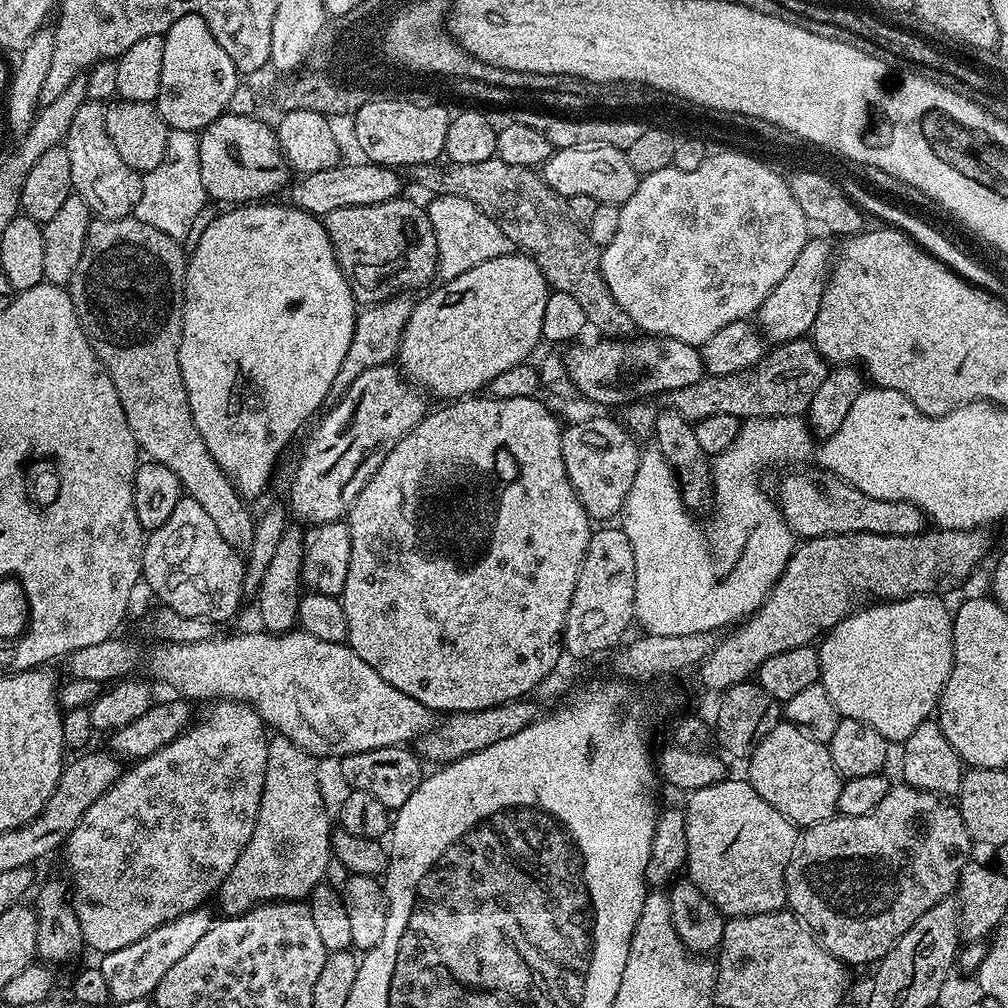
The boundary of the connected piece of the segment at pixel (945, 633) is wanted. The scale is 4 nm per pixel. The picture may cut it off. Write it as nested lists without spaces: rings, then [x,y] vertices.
[[[939,595],[906,596],[891,602],[876,602],[873,608],[853,611],[828,629],[819,641],[820,678],[826,694],[841,717],[874,726],[889,742],[903,742],[921,722],[937,711],[940,696],[952,669],[952,617]]]

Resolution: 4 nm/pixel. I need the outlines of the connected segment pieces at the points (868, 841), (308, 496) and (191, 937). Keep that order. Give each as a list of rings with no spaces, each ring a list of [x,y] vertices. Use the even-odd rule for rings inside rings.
[[[903,782],[897,784],[897,788],[896,785],[889,787],[886,798],[882,798],[882,802],[878,802],[878,806],[870,810],[870,814],[858,818],[837,814],[826,822],[818,822],[813,828],[803,829],[796,854],[789,862],[788,869],[784,871],[784,899],[792,915],[819,940],[824,949],[848,966],[853,966],[852,964],[872,966],[879,962],[895,946],[898,938],[902,938],[902,934],[906,934],[906,930],[910,930],[910,926],[914,926],[914,922],[918,922],[918,918],[922,918],[922,914],[930,910],[930,906],[949,899],[957,891],[964,867],[973,859],[974,841],[966,830],[966,822],[962,822],[962,814],[955,803],[949,802],[943,796],[937,796],[934,792],[923,792],[921,788],[911,788],[909,784]]]
[[[376,364],[366,370],[366,374],[358,374],[350,390],[346,390],[346,394],[333,403],[336,405],[332,409],[329,407],[319,417],[320,425],[309,434],[308,441],[300,452],[296,473],[288,484],[288,500],[292,503],[291,515],[309,520],[312,526],[344,520],[352,511],[358,494],[362,494],[370,478],[374,478],[378,466],[386,462],[386,454],[390,454],[390,450],[398,446],[401,438],[410,434],[410,430],[414,430],[414,426],[418,426],[418,422],[422,422],[422,418],[428,415],[430,405],[424,401],[423,395],[425,396],[425,393],[415,383],[409,382],[399,367],[392,364]]]
[[[201,906],[193,912],[182,914],[162,926],[158,930],[150,930],[146,938],[138,938],[138,942],[130,942],[130,946],[122,946],[122,950],[103,953],[99,957],[98,967],[106,977],[109,997],[117,1005],[122,1002],[148,1000],[153,995],[164,977],[191,948],[203,938],[206,930],[214,923],[211,907]]]

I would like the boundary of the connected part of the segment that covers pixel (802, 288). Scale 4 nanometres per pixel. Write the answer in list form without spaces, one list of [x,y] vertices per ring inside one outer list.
[[[808,239],[806,246],[802,248],[802,254],[798,254],[798,262],[794,262],[786,278],[782,278],[778,286],[768,291],[758,313],[758,331],[765,341],[779,346],[807,337],[811,333],[814,318],[818,318],[818,310],[822,306],[822,298],[832,274],[834,244],[832,248],[833,241],[828,240]]]

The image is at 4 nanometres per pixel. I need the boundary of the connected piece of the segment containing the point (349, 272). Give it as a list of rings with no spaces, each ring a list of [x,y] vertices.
[[[404,199],[387,200],[370,206],[346,206],[342,210],[330,210],[323,217],[322,223],[332,243],[336,261],[340,264],[342,274],[348,279],[357,305],[380,304],[391,296],[411,293],[411,288],[427,289],[433,283],[431,280],[437,279],[439,248],[434,226],[423,207],[419,208],[414,201]]]

